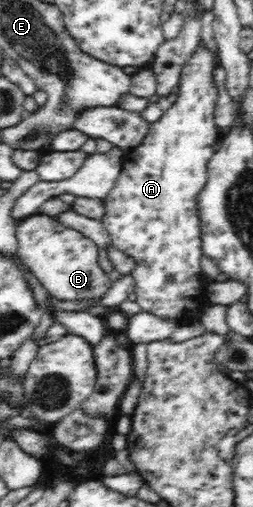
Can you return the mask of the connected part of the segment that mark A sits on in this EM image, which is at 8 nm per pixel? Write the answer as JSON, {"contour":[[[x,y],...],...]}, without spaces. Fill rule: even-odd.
{"contour":[[[200,42],[194,54],[184,62],[177,100],[162,117],[153,124],[142,144],[133,147],[125,154],[121,179],[115,182],[113,190],[103,201],[105,213],[100,219],[110,235],[112,245],[136,260],[136,268],[131,272],[135,281],[134,292],[140,311],[158,315],[158,318],[175,320],[179,324],[193,324],[194,314],[206,307],[208,290],[206,277],[199,264],[202,260],[202,231],[198,215],[197,199],[208,182],[208,161],[215,154],[212,146],[218,140],[218,128],[215,121],[217,106],[217,86],[213,79],[214,69],[219,60],[216,53],[208,51]]]}

